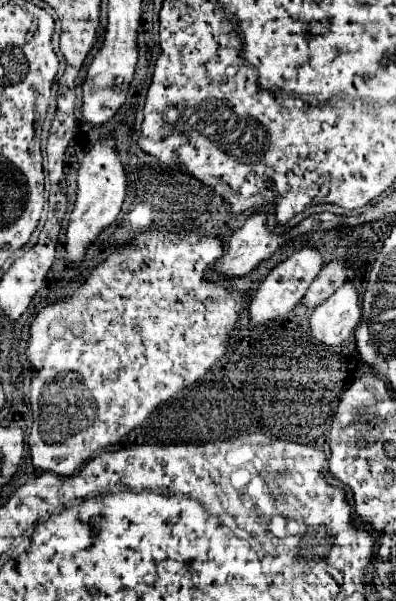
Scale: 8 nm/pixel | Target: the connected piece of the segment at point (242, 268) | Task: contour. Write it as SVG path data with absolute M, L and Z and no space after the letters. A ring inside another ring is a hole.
M254 213L238 231L234 231L224 257L214 265L218 273L244 277L260 261L270 257L274 247L270 247L270 227L264 221L266 213Z

